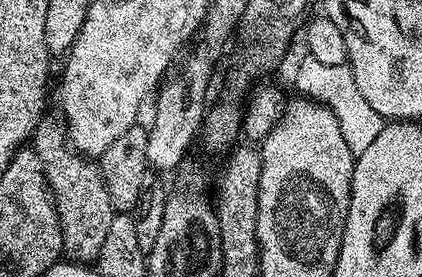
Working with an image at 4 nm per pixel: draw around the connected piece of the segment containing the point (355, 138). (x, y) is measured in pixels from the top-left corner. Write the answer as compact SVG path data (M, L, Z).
M305 54L297 64L297 73L293 76L293 84L298 88L300 95L306 100L314 100L317 104L323 104L331 114L335 116L335 122L339 122L339 131L343 134L344 141L353 153L367 150L375 138L379 138L379 130L386 126L385 121L363 98L359 86L355 82L355 74L349 69L348 63L327 66L318 59Z

